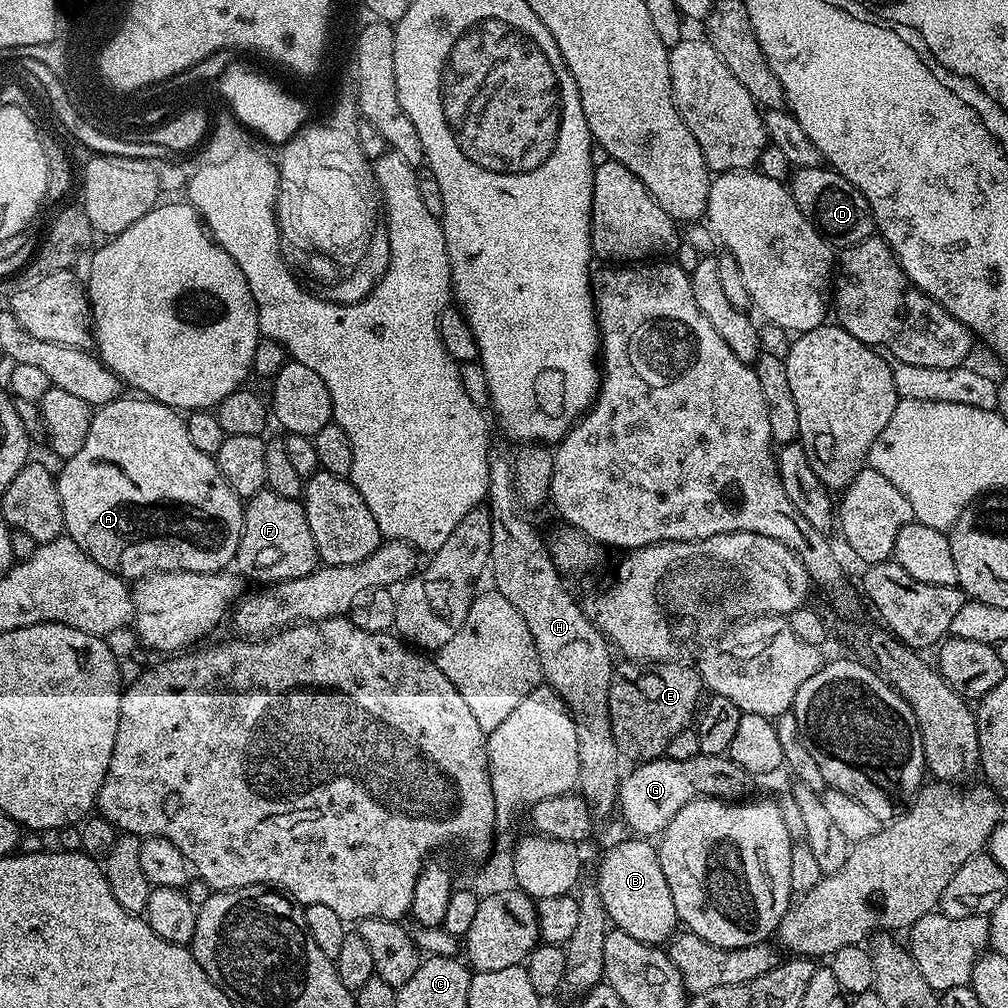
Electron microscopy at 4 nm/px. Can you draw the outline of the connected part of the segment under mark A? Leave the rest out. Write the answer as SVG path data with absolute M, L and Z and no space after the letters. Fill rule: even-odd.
M121 398L99 405L92 413L90 430L86 434L86 442L82 442L82 450L63 461L64 469L58 472L56 485L58 498L62 502L64 532L74 542L78 542L81 550L90 558L94 558L98 566L116 573L128 582L143 580L154 572L219 572L227 569L235 561L240 539L244 536L244 504L241 497L228 485L226 478L222 478L215 459L202 454L202 450L196 449L190 442L190 434L186 434L184 425L185 417L177 409L157 400L136 399L140 400Z

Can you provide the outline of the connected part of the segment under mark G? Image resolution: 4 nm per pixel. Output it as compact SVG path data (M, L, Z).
M665 755L659 760L646 760L635 765L632 773L625 775L620 782L618 816L624 819L629 833L640 838L656 838L664 827L686 806L695 800L711 798L725 802L736 802L748 792L750 777L742 766L738 766L727 755L695 756L678 762Z

